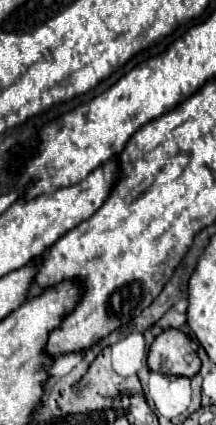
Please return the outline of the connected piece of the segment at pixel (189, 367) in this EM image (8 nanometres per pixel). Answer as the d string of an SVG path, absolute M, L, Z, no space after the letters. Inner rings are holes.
M164 329L150 345L148 367L166 375L194 377L200 371L200 359L180 329Z

